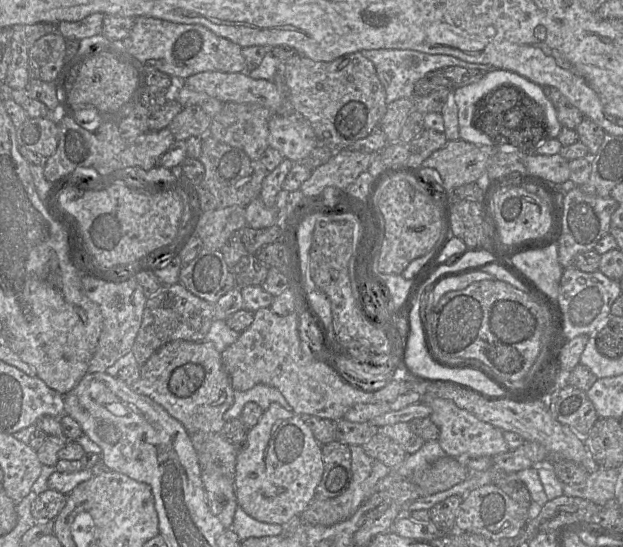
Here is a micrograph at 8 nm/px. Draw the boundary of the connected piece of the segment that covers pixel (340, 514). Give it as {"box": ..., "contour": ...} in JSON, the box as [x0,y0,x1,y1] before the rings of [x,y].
{"box":[300,445,391,526],"contour":[[[360,445],[350,446],[352,480],[348,489],[331,499],[314,498],[300,514],[302,524],[333,526],[350,518],[361,504],[374,494],[374,487],[379,480],[386,477],[391,469],[377,459],[368,456]]]}

